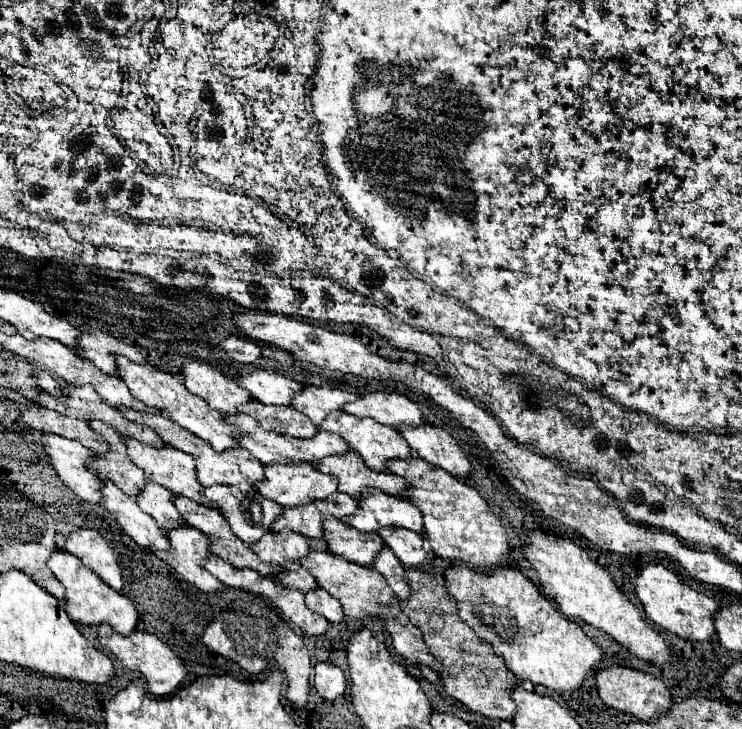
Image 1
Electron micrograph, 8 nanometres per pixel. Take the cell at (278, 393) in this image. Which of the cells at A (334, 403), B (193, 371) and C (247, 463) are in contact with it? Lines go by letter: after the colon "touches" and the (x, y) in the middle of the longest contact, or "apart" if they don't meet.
A: touches (294, 394)
B: touches (243, 388)
C: apart

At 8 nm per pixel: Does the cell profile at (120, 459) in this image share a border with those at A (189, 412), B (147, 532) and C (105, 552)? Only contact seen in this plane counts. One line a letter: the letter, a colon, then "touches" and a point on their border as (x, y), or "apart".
A: apart
B: touches (119, 488)
C: apart

